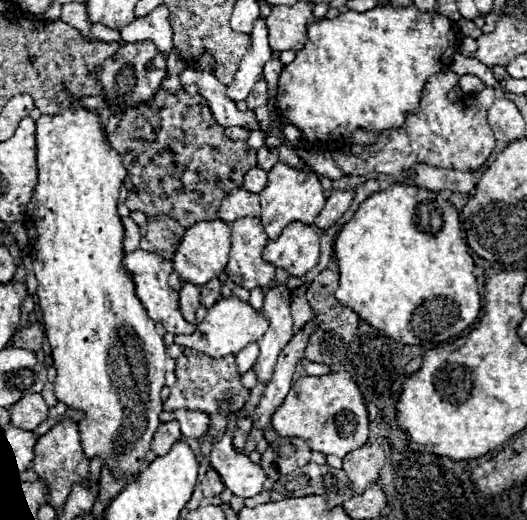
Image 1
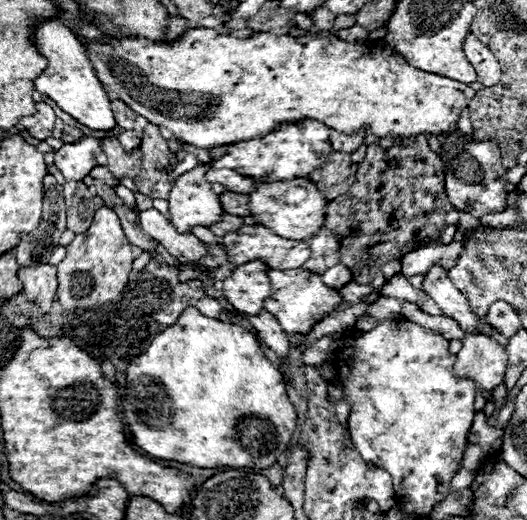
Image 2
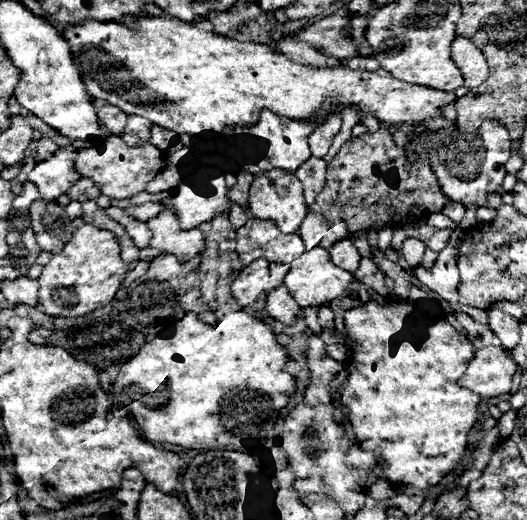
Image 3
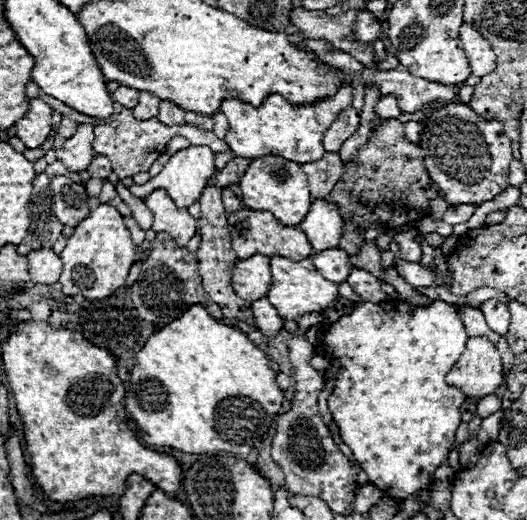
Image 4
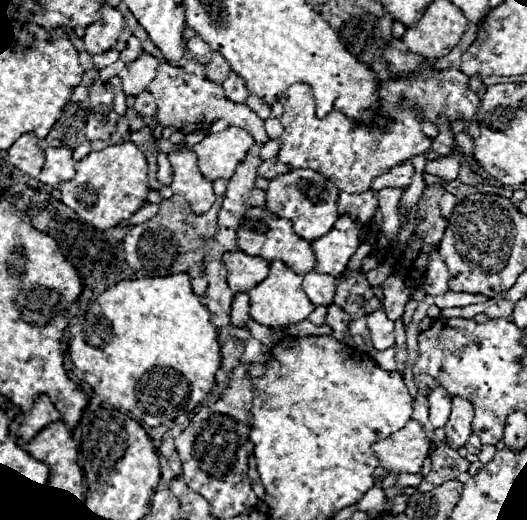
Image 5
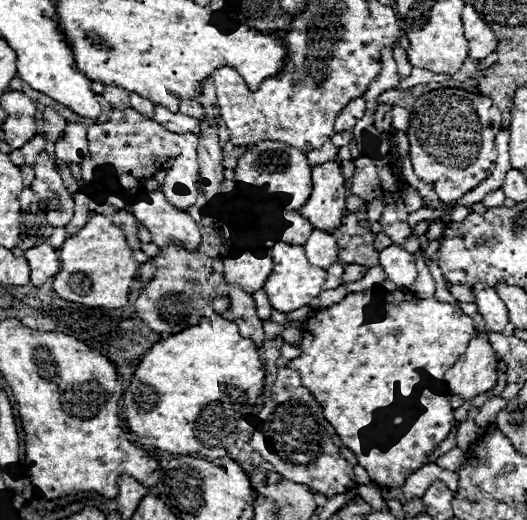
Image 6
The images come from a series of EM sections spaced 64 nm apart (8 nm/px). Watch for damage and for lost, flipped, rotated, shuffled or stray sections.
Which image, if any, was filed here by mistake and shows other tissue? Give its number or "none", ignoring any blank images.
none

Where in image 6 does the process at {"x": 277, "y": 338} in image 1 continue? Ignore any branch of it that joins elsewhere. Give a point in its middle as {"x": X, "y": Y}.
{"x": 167, "y": 225}

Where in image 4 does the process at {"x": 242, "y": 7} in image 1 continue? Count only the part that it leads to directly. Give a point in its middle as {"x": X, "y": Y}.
{"x": 497, "y": 315}

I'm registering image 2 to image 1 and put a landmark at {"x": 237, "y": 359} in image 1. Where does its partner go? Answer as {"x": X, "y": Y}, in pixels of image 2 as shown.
{"x": 166, "y": 204}

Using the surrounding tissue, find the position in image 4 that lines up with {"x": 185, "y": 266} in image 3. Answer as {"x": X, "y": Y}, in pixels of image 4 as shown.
{"x": 186, "y": 255}

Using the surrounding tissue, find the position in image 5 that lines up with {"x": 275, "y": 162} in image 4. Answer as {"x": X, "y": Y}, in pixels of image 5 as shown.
{"x": 315, "y": 179}

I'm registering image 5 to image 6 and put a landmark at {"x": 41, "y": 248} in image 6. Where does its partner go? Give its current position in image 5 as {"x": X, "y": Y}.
{"x": 66, "y": 147}

